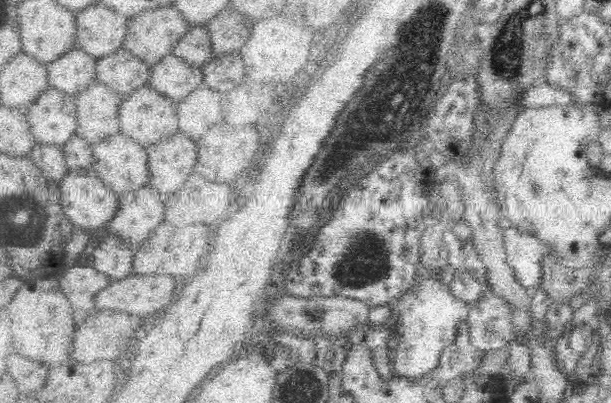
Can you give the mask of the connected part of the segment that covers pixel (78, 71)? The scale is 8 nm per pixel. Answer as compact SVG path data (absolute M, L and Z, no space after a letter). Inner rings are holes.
M77 47L72 48L48 64L48 84L74 95L95 83L95 80L90 80L93 75L90 72L94 72L95 62L96 58L92 55Z

